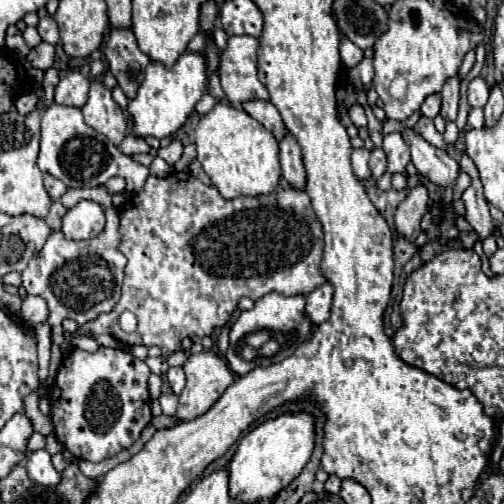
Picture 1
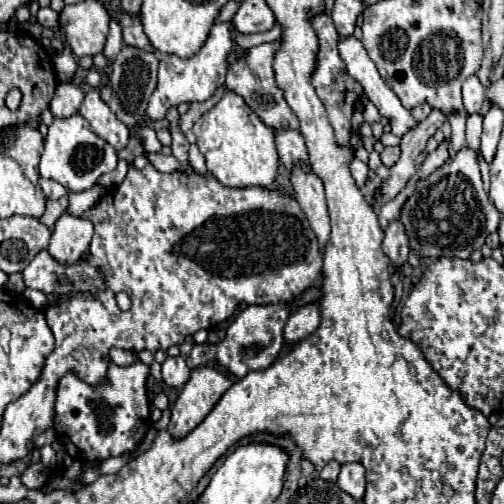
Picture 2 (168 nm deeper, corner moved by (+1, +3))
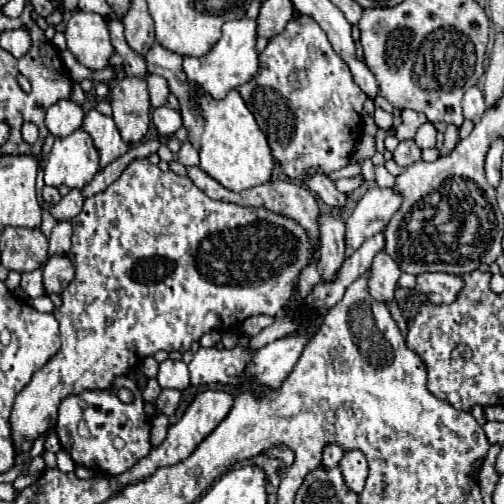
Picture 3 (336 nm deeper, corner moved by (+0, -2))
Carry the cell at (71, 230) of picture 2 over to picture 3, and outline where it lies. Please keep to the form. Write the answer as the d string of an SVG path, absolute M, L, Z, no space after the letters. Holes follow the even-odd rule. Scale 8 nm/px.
M68 253L66 255L52 255L44 263L42 271L44 271L46 295L62 293L62 289L68 287L70 279L74 279L74 261Z

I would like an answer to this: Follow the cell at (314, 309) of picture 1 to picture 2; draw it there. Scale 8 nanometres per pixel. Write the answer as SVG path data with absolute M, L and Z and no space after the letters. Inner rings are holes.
M309 304L301 310L297 310L295 314L289 316L285 328L283 328L283 338L287 344L297 344L305 338L309 338L317 326L321 322L321 312L319 312L319 304Z

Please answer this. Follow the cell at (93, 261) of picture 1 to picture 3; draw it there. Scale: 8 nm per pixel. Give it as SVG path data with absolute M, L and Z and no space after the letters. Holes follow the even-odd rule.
M34 269L30 273L22 273L22 283L20 287L34 299L40 295L46 295L44 283L42 283L42 269Z

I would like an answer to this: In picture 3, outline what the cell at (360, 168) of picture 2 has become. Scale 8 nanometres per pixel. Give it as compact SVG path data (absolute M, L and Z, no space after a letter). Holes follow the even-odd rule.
M356 175L356 177L348 177L348 179L338 179L336 181L336 187L338 187L338 191L340 193L352 193L352 191L356 191L360 185L364 183L364 177L362 175Z

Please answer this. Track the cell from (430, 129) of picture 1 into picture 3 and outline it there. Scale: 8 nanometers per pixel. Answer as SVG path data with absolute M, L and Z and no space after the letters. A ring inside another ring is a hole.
M424 123L420 129L418 129L418 135L414 139L418 143L420 149L432 149L436 147L436 129L432 123Z

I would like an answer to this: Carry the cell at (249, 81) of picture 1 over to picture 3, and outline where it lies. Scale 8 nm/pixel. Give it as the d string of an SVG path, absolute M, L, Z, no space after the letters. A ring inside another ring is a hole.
M308 15L290 21L286 29L272 37L266 49L260 53L258 73L244 85L238 87L246 107L254 115L256 123L268 137L274 159L282 165L284 173L292 179L302 179L304 173L320 169L324 173L334 173L336 169L348 165L354 151L356 139L362 135L362 105L368 99L362 89L354 83L350 69L332 49L322 27Z

